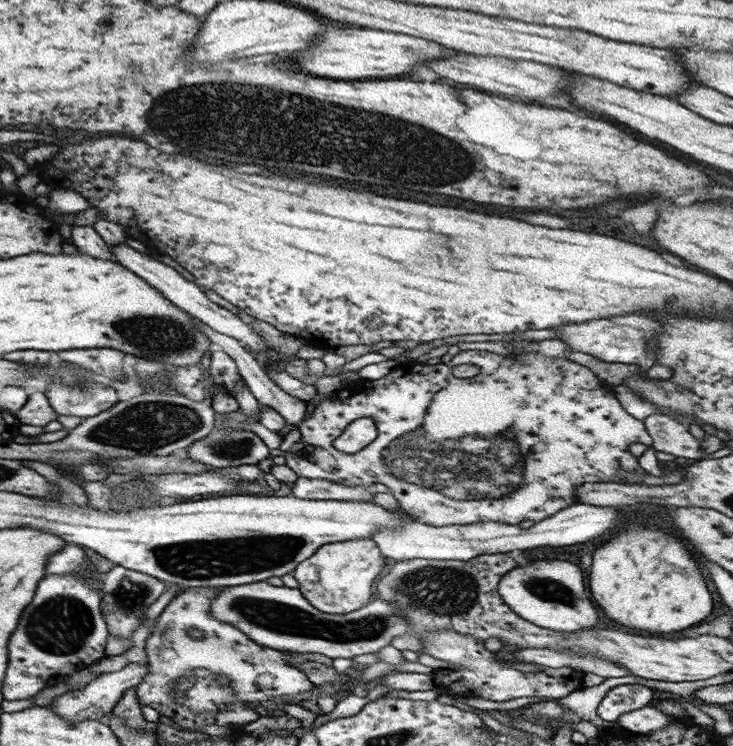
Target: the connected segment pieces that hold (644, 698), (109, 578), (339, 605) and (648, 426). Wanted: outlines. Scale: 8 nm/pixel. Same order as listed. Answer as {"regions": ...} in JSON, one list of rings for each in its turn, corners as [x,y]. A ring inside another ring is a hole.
{"regions":[[[[639,684],[615,686],[601,699],[596,713],[601,720],[616,722],[625,712],[649,706],[651,699],[651,689],[646,686]]],[[[115,564],[99,577],[102,584],[100,613],[105,621],[107,632],[113,636],[130,639],[131,632],[140,626],[140,618],[147,612],[147,608],[166,591],[163,581]]],[[[356,538],[355,540],[323,544],[323,546],[316,548],[309,558],[298,562],[291,574],[297,581],[297,589],[313,608],[327,614],[342,615],[361,608],[374,598],[373,584],[381,574],[381,570],[383,570],[383,556],[377,545],[371,538]]],[[[653,413],[641,422],[651,438],[650,447],[654,451],[665,452],[691,461],[698,461],[707,456],[700,451],[701,444],[683,428],[683,424],[671,416]]]]}

